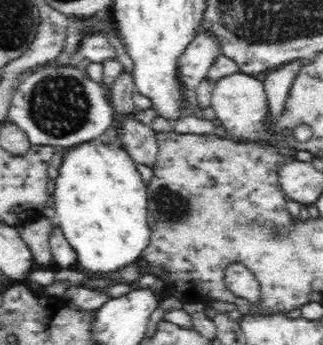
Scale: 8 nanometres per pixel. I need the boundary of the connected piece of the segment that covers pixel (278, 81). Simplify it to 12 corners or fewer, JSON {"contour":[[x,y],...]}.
{"contour":[[292,59],[264,80],[270,124],[284,112],[294,78],[304,66]]}

